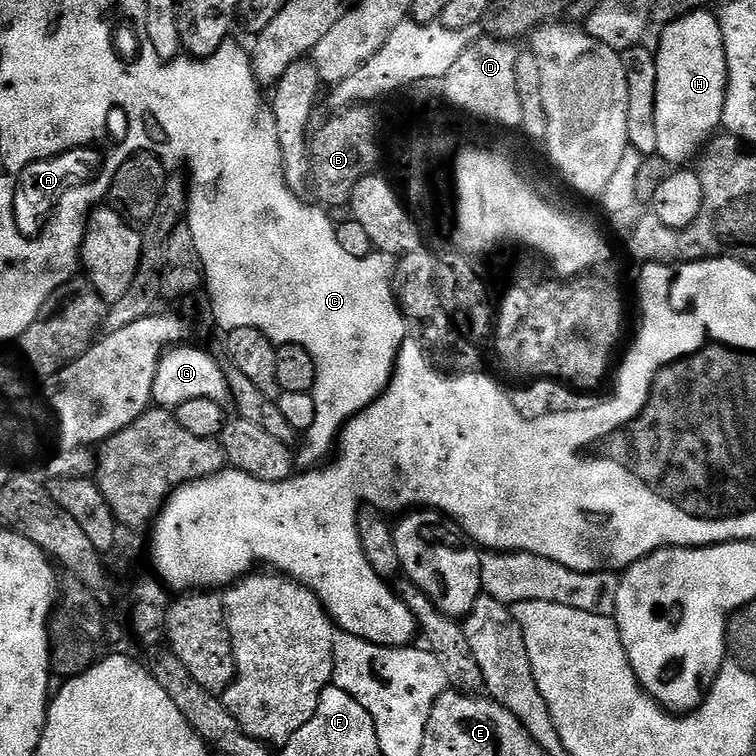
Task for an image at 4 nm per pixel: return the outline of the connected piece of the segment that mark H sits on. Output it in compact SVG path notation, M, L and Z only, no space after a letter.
M708 10L679 16L671 24L663 25L661 32L664 33L660 36L660 45L654 48L658 70L654 118L654 126L658 126L656 155L667 164L684 166L713 139L715 128L721 127L728 93L726 46L722 42L720 21Z

